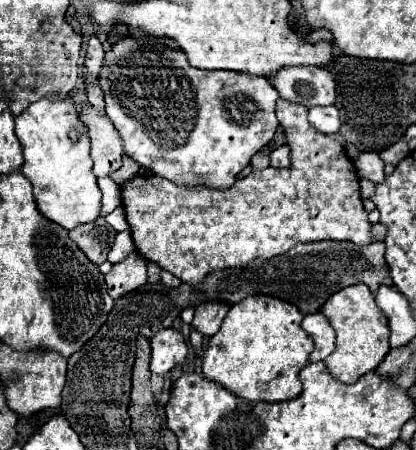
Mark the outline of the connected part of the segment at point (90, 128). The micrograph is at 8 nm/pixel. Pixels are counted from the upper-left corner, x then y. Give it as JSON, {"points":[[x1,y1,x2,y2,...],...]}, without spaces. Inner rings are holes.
{"points":[[84,107,80,111,82,123,86,123,86,135,90,139,90,155,94,161,94,175,108,177,122,163,122,147,112,121,96,111,94,107]]}

